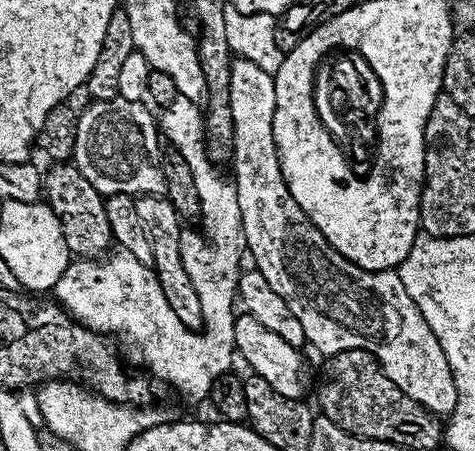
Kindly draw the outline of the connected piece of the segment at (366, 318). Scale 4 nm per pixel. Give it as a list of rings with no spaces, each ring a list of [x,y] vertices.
[[[235,57],[231,62],[231,82],[229,83],[229,99],[233,111],[233,147],[230,164],[235,165],[235,185],[233,181],[233,204],[241,207],[243,220],[243,239],[246,252],[255,256],[254,268],[259,270],[269,283],[278,288],[289,303],[289,311],[301,323],[301,331],[307,336],[306,344],[320,349],[323,355],[340,353],[346,349],[371,349],[379,341],[377,360],[383,366],[389,379],[409,399],[421,403],[431,413],[449,415],[457,403],[457,387],[455,376],[451,374],[449,363],[445,359],[445,351],[441,351],[441,343],[437,335],[425,323],[419,308],[409,299],[409,291],[401,283],[398,272],[393,269],[369,271],[357,267],[349,259],[345,259],[317,231],[317,227],[301,211],[297,199],[289,191],[283,178],[277,143],[273,135],[273,111],[275,110],[274,76],[247,57]]]

